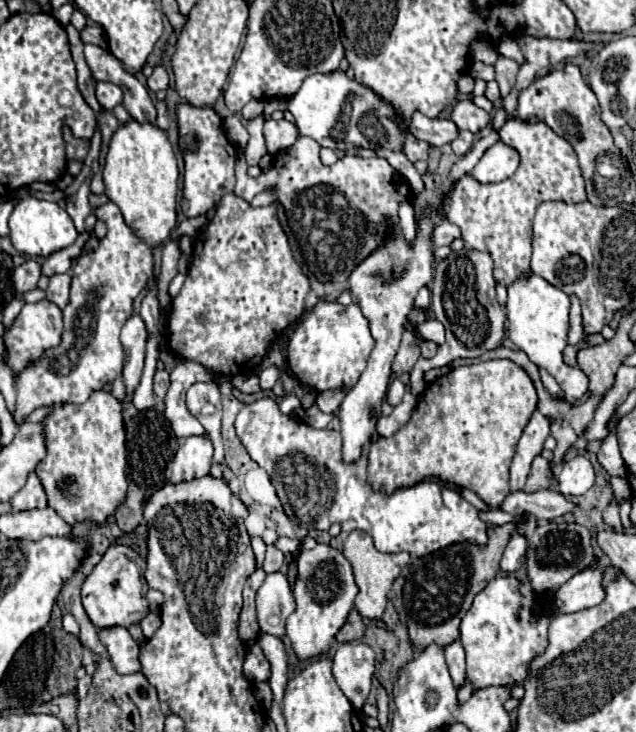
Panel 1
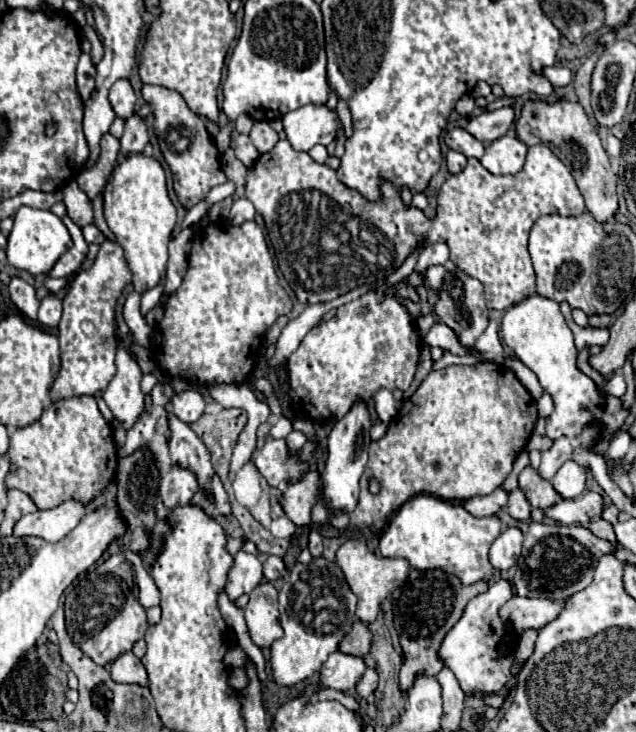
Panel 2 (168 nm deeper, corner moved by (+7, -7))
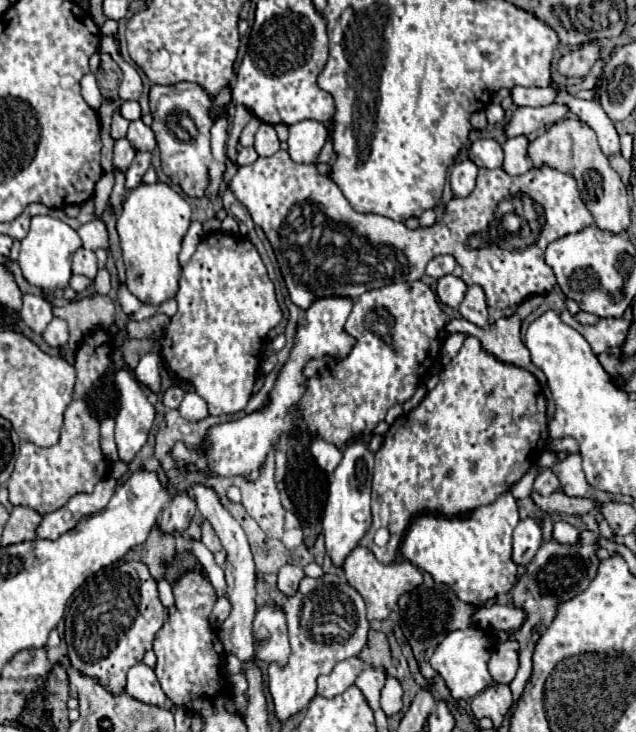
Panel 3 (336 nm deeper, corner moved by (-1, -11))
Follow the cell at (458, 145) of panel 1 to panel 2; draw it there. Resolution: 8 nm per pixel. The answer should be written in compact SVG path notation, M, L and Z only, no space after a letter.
M455 150L447 152L447 168L451 174L461 172L465 168L465 164L467 164L467 158L461 152L455 152Z

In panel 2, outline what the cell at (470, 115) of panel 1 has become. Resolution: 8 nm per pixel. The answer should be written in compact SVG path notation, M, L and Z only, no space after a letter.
M505 106L495 112L481 112L479 116L469 116L465 130L475 136L477 140L489 144L509 132L509 128L515 122L515 112L513 108Z

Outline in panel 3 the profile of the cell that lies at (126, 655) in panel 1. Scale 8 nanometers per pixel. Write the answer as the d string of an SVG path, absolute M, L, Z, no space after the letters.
M135 664L129 674L127 674L127 694L143 704L151 704L151 706L159 706L163 708L167 702L165 692L159 686L159 680L153 672L153 668L149 668L147 664Z

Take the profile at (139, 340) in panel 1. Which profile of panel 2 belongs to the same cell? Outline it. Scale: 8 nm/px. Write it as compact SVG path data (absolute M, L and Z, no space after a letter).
M117 346L117 374L109 382L107 390L103 392L103 400L111 408L113 416L121 422L123 428L131 428L133 422L143 412L143 392L139 388L141 382L141 368L131 352L123 346Z

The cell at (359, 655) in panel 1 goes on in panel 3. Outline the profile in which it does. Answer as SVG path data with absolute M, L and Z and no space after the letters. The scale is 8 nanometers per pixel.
M359 658L337 662L331 674L317 678L317 694L323 698L335 698L337 694L343 694L355 682L361 670L363 670L363 662Z

